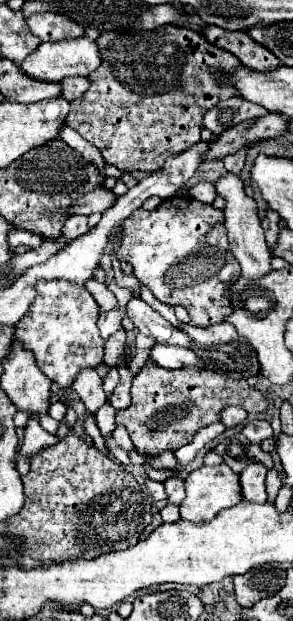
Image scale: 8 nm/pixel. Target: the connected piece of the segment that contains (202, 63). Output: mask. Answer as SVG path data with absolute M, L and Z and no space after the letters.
M166 26L154 32L102 32L98 46L102 50L102 64L90 74L90 88L70 102L66 124L94 144L104 160L122 172L158 172L168 156L188 150L200 140L202 114L210 106L216 106L216 102L230 96L238 96L238 90L228 82L228 76L232 70L238 70L242 62L190 28Z

